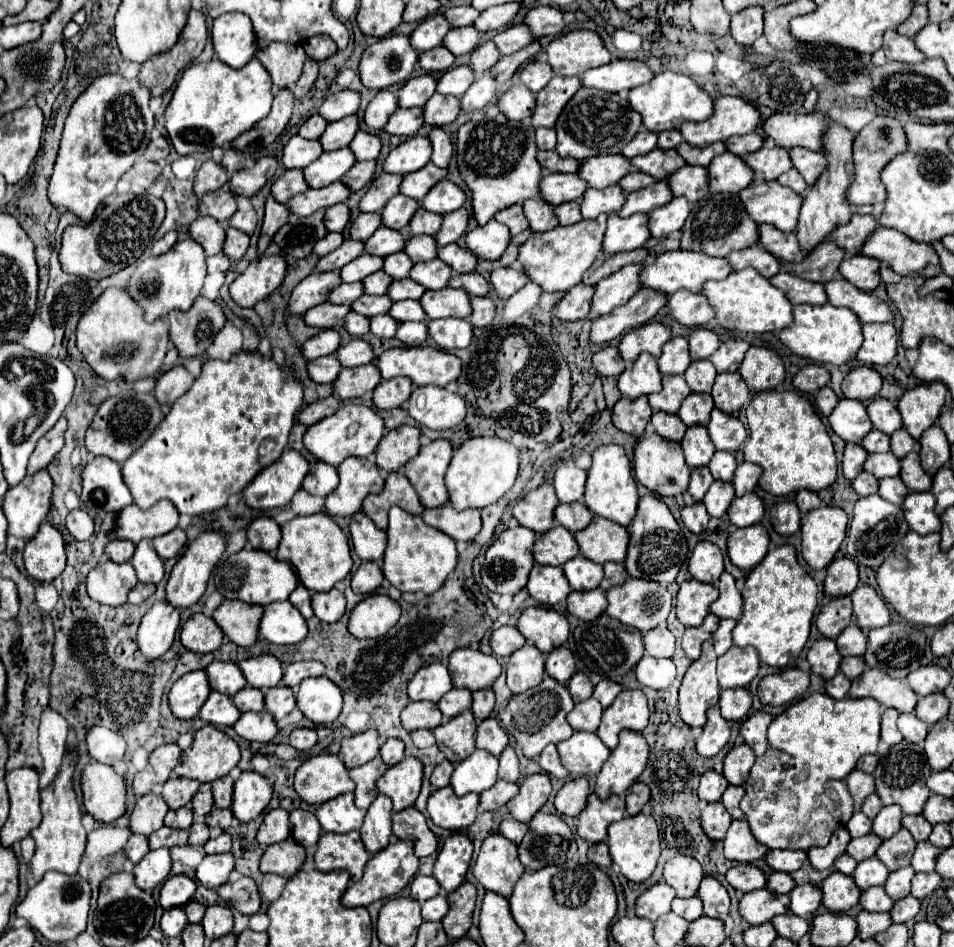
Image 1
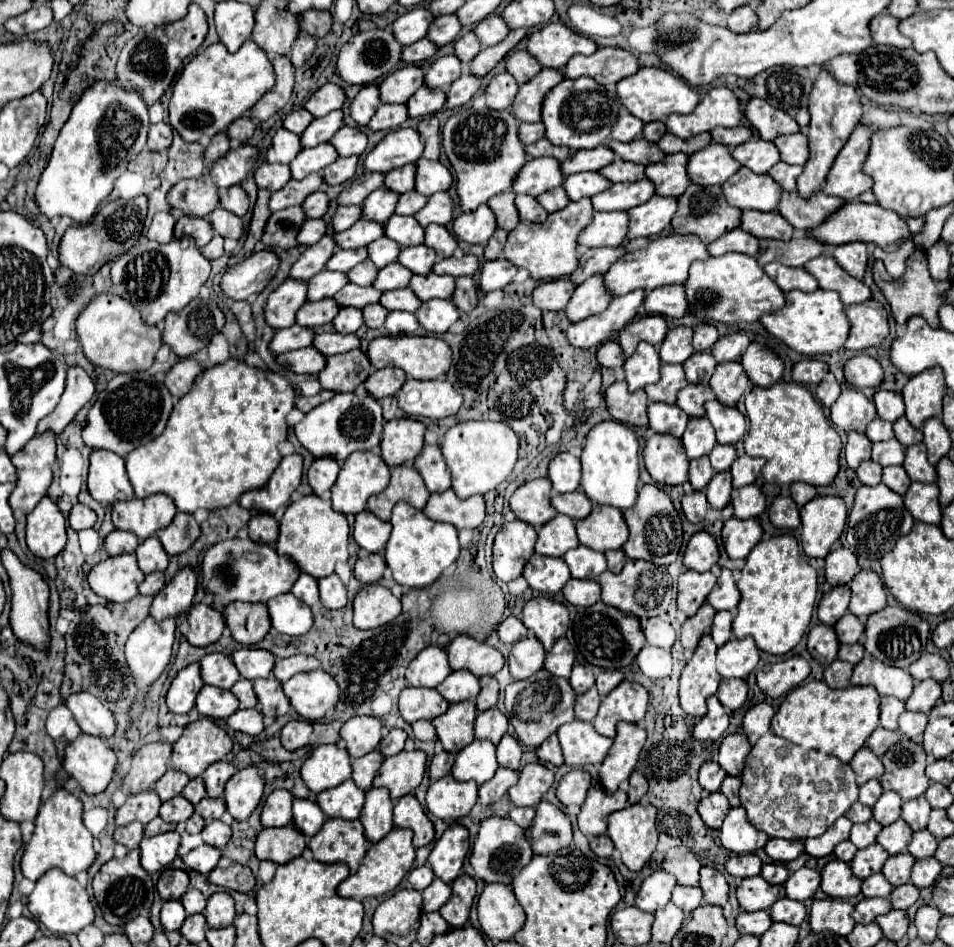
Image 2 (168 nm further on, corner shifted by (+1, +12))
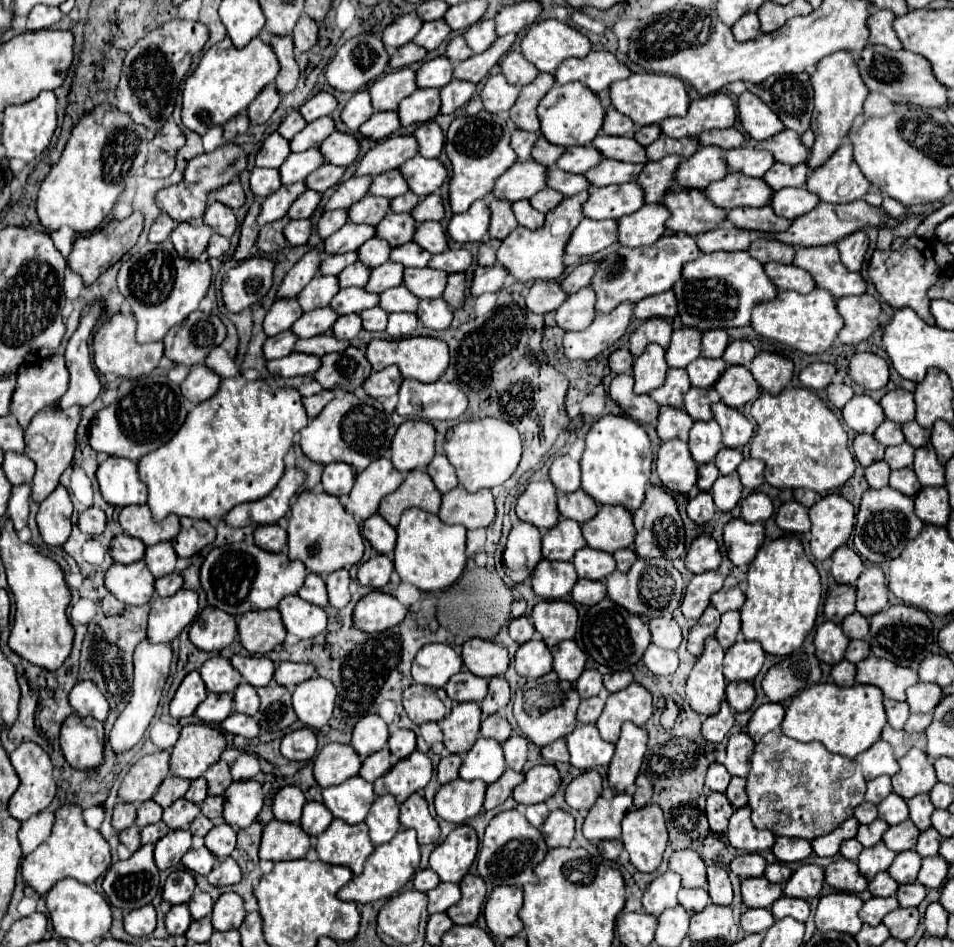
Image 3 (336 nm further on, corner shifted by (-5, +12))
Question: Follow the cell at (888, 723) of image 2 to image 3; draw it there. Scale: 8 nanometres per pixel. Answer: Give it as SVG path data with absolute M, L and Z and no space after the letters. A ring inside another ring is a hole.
M884 700L884 708L886 708L886 716L888 716L888 724L894 728L894 730L902 730L904 728L904 722L908 720L910 716L910 710L908 710L908 704L906 702L896 702L896 700Z

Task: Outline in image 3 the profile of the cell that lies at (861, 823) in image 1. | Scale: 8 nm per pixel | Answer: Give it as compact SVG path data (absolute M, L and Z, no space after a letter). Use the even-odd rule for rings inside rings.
M862 802L862 804L856 806L854 816L858 818L860 824L870 824L870 822L878 816L878 812L876 812L876 806L874 806L874 804L870 804L870 802Z

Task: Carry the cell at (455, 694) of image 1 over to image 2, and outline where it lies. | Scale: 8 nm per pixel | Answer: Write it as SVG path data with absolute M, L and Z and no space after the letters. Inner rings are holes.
M458 670L458 672L450 672L450 676L442 684L438 684L436 690L452 704L452 702L476 700L480 692L480 684L478 678L468 670Z

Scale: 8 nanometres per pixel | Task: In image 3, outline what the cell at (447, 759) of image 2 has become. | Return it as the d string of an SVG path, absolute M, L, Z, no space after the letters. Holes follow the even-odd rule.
M450 754L450 756L442 758L438 764L438 784L446 784L446 782L456 780L460 764L462 764L462 758L458 754Z

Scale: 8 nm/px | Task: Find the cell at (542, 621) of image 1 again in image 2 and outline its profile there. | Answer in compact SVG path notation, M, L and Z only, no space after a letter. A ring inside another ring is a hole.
M536 596L526 602L522 610L522 622L536 634L544 650L550 648L568 628L568 608L554 598Z

